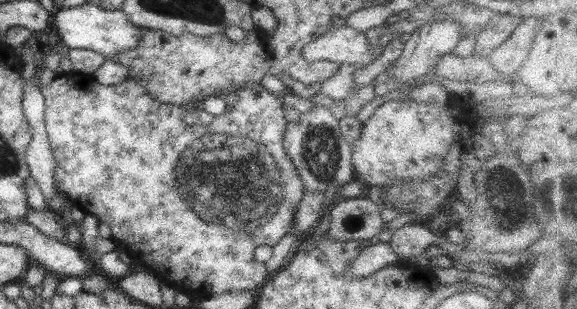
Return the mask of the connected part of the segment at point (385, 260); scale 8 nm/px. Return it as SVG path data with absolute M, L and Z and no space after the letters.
M378 242L373 246L366 245L352 262L348 262L348 271L352 271L356 277L370 277L383 267L394 266L398 260L399 256L394 253L389 242Z

